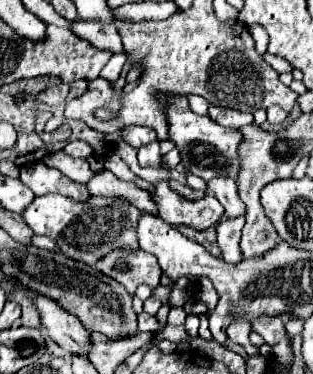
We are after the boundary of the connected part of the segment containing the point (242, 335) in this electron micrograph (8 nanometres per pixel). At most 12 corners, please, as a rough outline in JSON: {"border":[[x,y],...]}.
{"border":[[239,318],[227,328],[231,342],[241,344],[249,356],[259,354],[249,342],[251,324]]}

